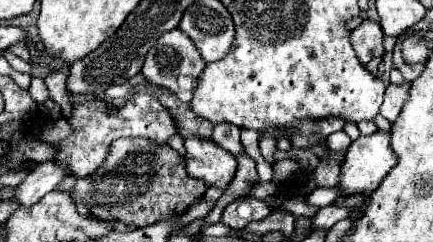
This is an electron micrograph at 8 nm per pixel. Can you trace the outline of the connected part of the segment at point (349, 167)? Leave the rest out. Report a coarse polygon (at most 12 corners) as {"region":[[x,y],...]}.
{"region":[[390,133],[358,137],[340,167],[344,197],[370,195],[396,155]]}

